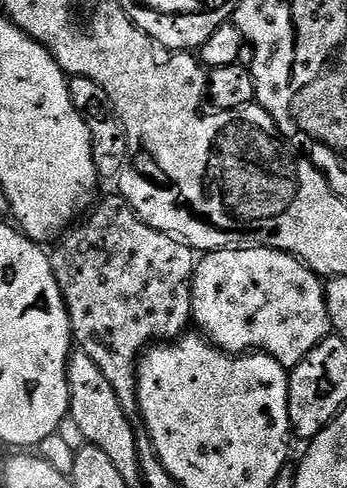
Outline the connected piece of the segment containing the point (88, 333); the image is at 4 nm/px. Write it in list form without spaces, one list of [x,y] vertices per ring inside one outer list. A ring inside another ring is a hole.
[[[120,196],[94,208],[85,234],[89,242],[67,251],[62,266],[55,270],[69,307],[73,340],[103,368],[123,412],[136,421],[140,417],[138,359],[146,348],[160,343],[164,334],[176,340],[190,329],[195,251],[188,242],[148,226]]]

